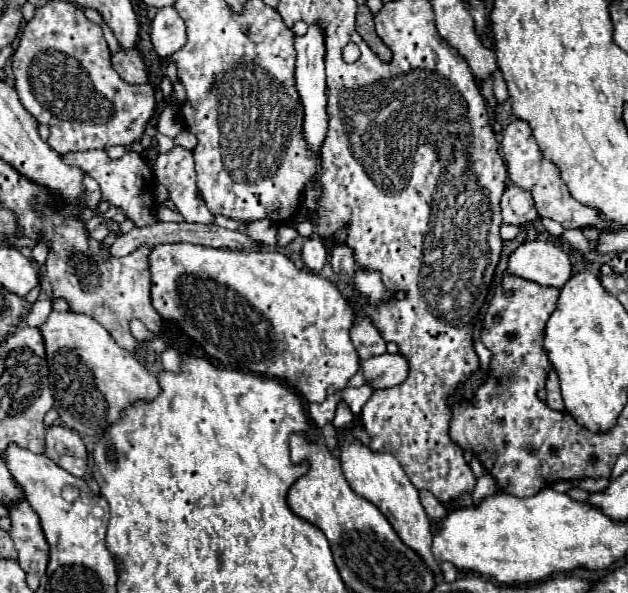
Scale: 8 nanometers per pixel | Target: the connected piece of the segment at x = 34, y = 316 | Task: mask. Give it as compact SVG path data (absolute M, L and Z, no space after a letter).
M38 300L33 304L32 310L26 318L26 324L30 327L39 328L52 311L51 300Z

